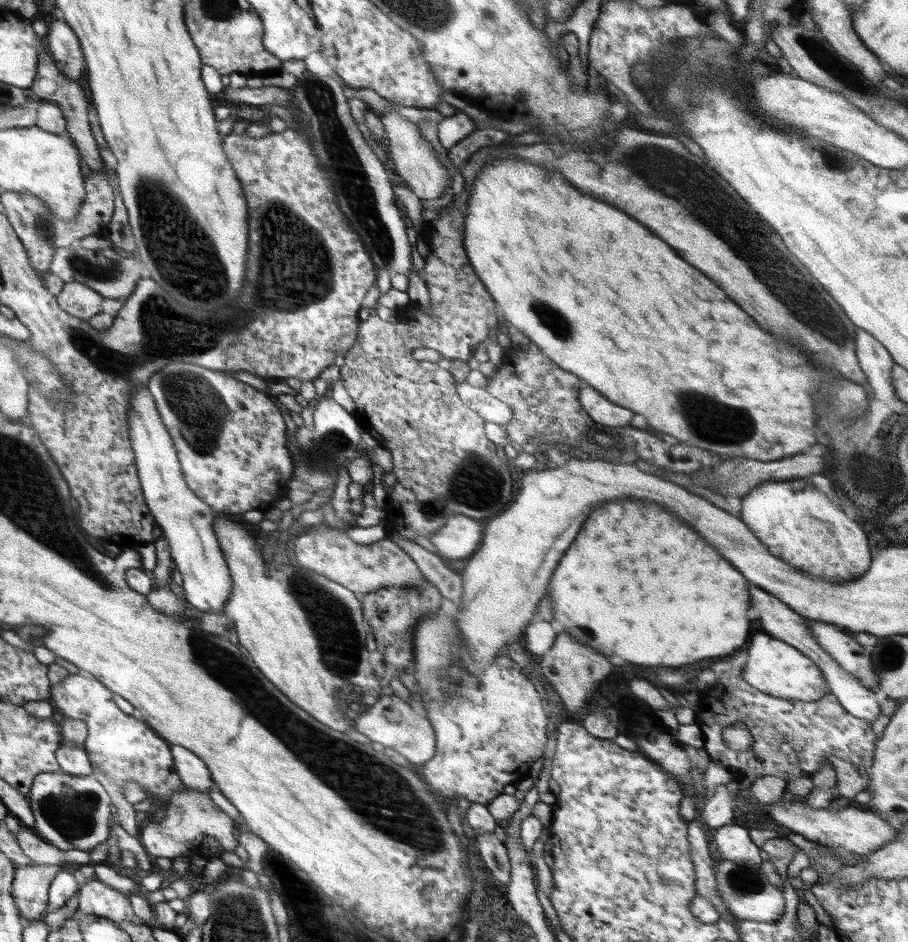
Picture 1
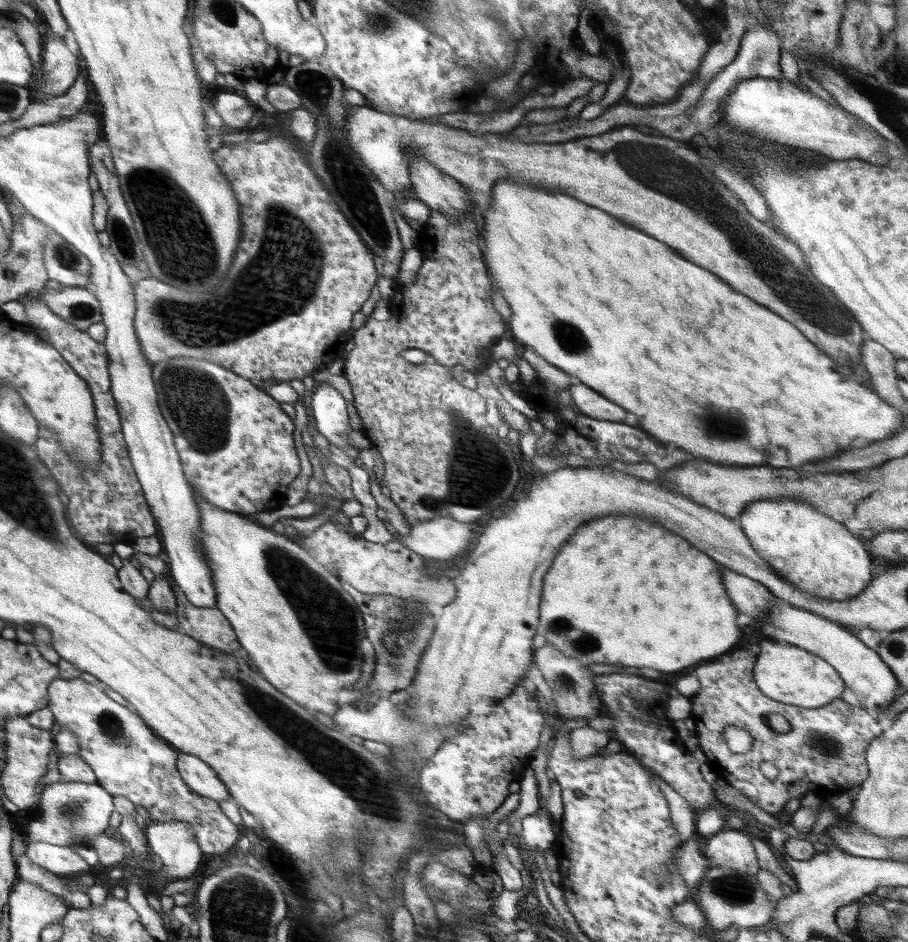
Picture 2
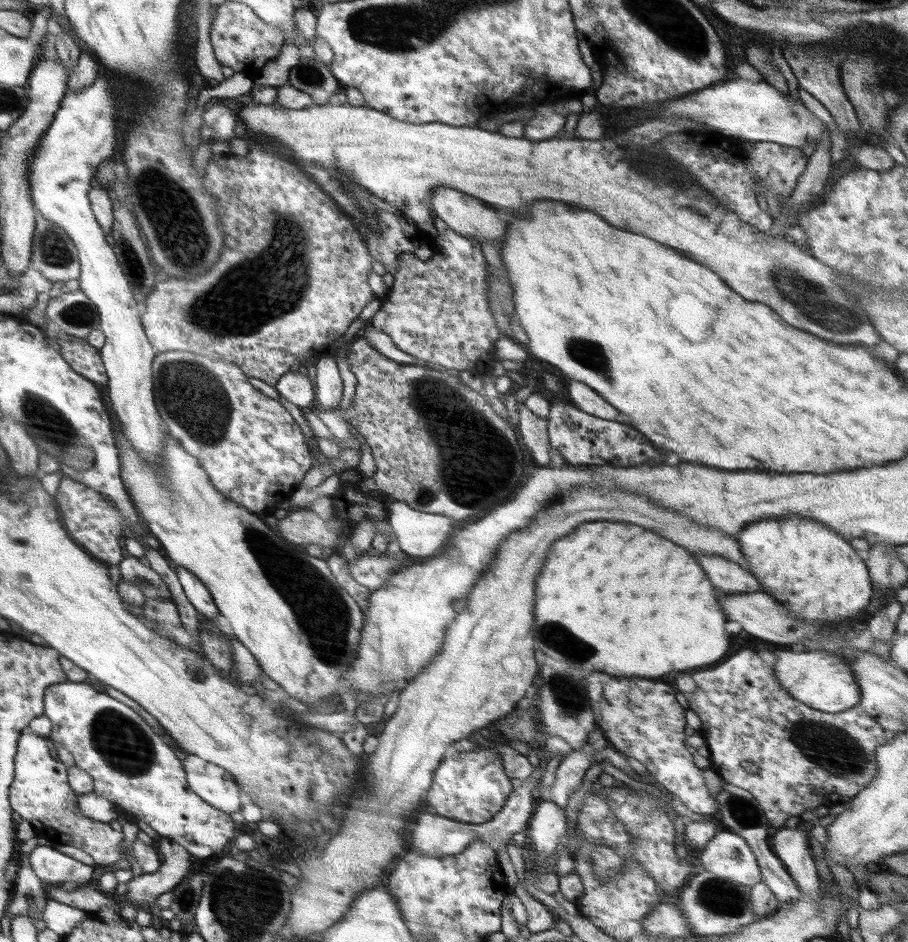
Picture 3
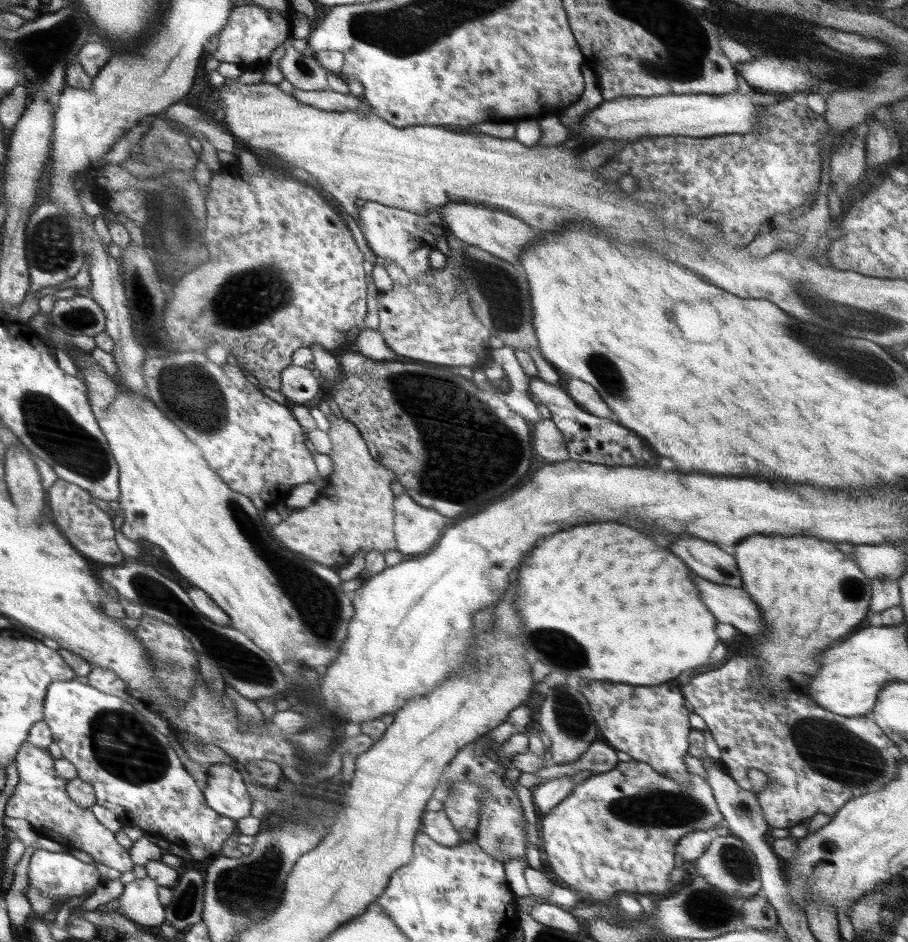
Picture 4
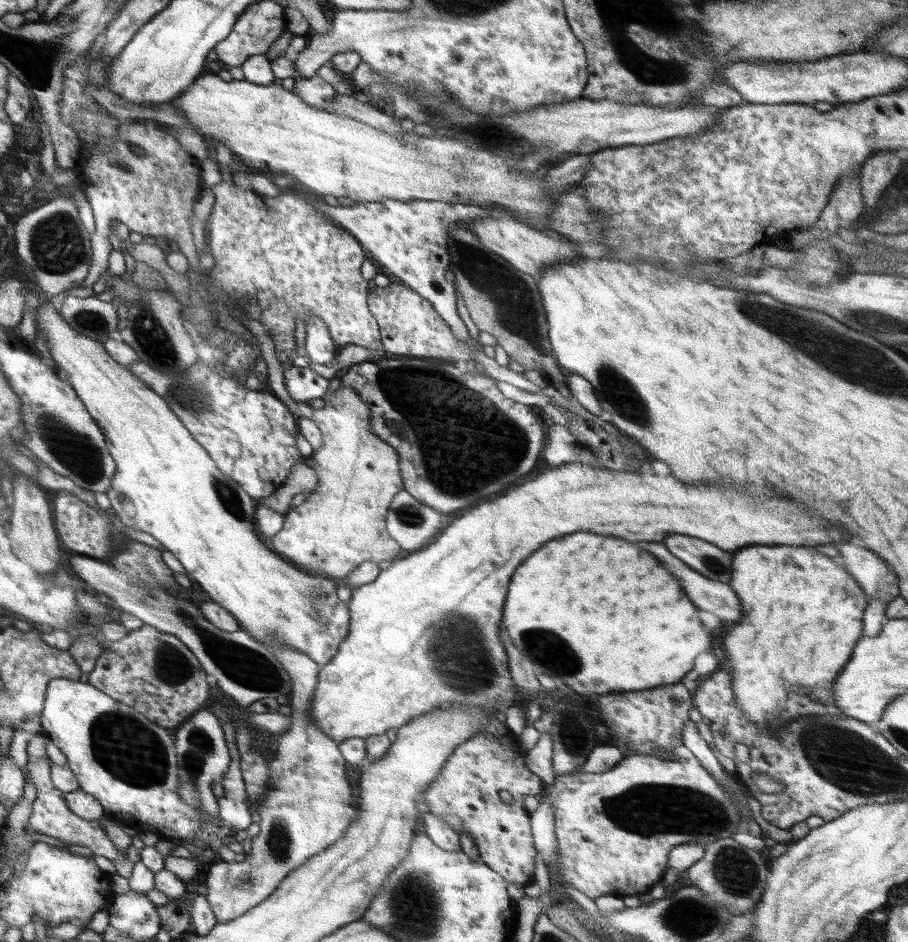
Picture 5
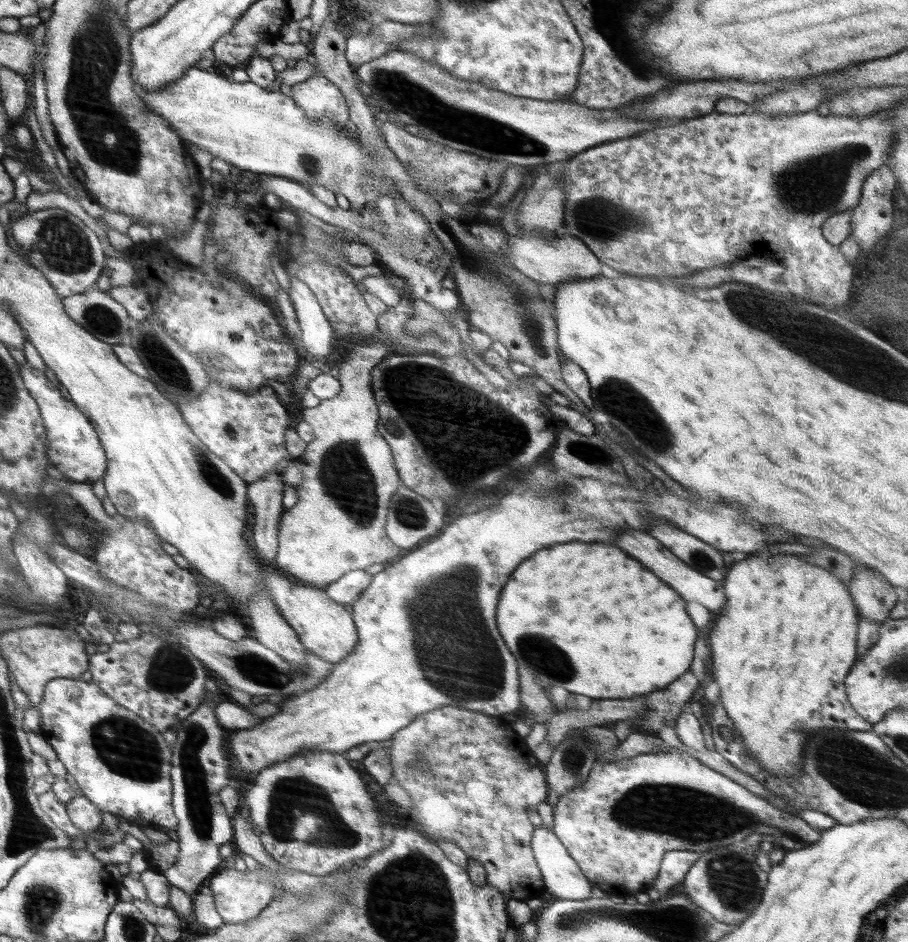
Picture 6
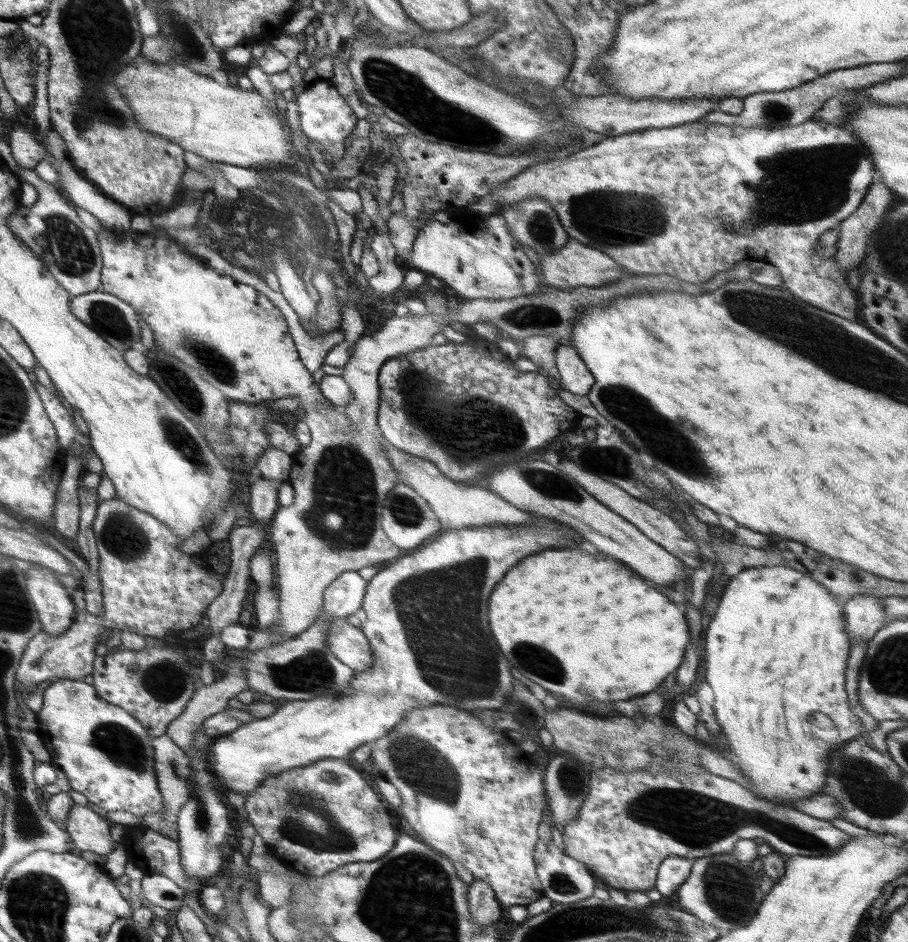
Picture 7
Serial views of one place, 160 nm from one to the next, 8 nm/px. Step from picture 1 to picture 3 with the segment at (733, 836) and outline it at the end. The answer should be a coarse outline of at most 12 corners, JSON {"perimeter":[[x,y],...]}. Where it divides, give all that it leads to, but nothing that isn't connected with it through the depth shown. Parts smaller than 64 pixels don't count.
{"perimeter":[[722,828],[698,854],[704,871],[753,887],[756,855]]}

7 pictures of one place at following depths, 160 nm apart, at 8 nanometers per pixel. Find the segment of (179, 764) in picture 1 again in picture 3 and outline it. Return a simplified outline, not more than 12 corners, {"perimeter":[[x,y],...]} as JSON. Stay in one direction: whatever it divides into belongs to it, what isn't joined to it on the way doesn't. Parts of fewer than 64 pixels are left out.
{"perimeter":[[193,754],[184,759],[190,787],[229,815],[242,788],[227,770]]}

